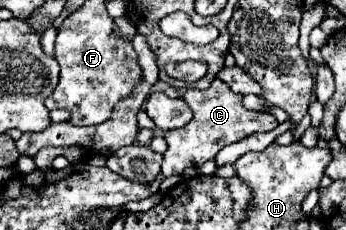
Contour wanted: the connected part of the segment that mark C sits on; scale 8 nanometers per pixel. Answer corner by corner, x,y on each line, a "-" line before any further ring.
215,78
207,90
189,88
183,100
189,104
193,112
193,120
179,130
165,132
167,150
163,154
163,170
161,170
163,176
181,174
185,168
199,168
203,162
215,158
223,146
237,142
245,136
251,136
255,132
269,132
279,124
273,114
261,114
243,108
241,96
231,92
227,84
221,84
219,78

